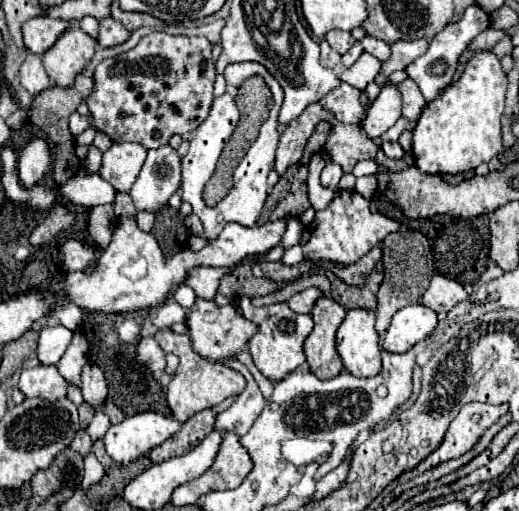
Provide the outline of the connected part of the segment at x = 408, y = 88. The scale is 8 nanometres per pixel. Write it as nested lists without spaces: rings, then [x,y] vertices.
[[[409,78],[396,86],[402,95],[402,116],[415,123],[419,119],[423,107],[427,105],[427,101],[423,99],[423,93],[419,91],[417,83]]]

